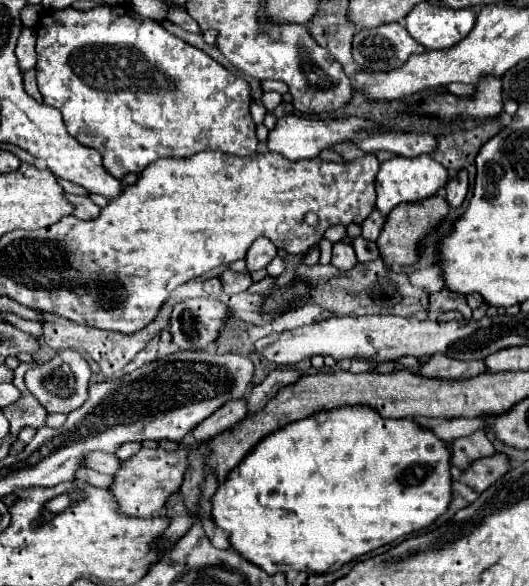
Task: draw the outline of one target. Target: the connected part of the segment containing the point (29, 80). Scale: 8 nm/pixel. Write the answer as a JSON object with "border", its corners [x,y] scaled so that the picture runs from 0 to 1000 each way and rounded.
{"border":[[[53,119],[45,123],[45,154],[53,157],[53,164],[60,164],[68,174],[79,174],[79,164],[68,150],[68,123],[64,119]]]}

